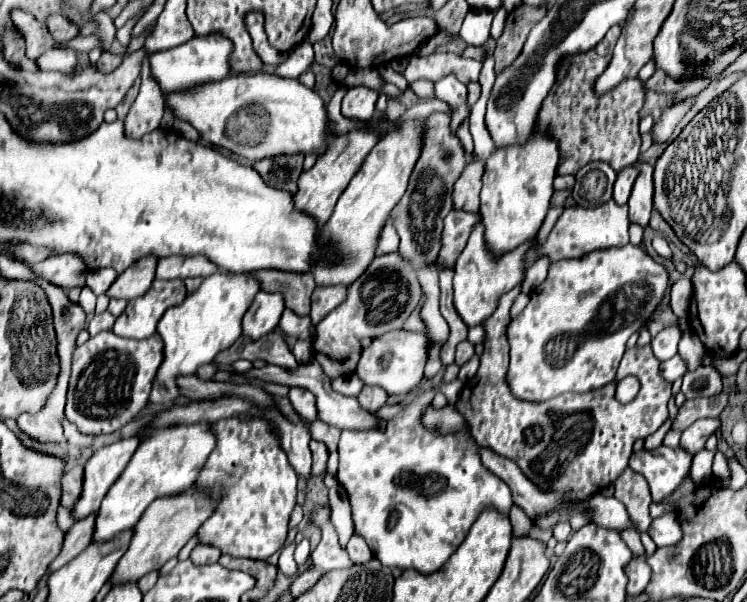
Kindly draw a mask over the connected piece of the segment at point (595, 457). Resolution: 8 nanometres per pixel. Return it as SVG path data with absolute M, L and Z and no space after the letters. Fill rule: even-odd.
M522 283L504 293L498 309L482 323L486 327L484 355L480 357L478 373L464 385L456 407L466 417L472 437L478 445L490 447L496 453L518 463L522 473L542 491L554 491L568 499L584 499L612 485L628 467L632 447L638 437L654 433L668 417L668 399L672 385L656 371L640 367L660 367L652 347L628 349L620 361L618 377L640 377L636 399L622 405L614 397L616 383L608 383L590 393L562 393L544 403L522 401L512 395L508 385L509 344L504 329L510 321L508 311L518 297Z

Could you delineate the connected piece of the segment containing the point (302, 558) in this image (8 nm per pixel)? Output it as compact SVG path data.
M303 539L302 542L296 546L296 563L303 565L307 562L309 555L311 554L310 543L307 539Z

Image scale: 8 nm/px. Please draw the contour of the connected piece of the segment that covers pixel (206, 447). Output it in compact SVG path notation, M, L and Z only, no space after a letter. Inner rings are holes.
M208 421L196 423L196 425L176 425L170 429L152 431L142 441L142 445L136 449L124 473L106 493L98 509L98 515L96 515L92 541L102 543L102 541L114 539L122 531L132 531L140 515L144 513L144 509L154 499L180 495L188 491L196 481L200 465L204 465L206 457L212 453L212 447L214 447L214 435L210 433Z

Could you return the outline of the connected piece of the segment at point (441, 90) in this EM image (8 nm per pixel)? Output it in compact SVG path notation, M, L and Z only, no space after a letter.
M448 75L436 83L436 97L448 101L452 111L452 131L468 117L470 109L466 107L466 85L456 79L456 75Z

